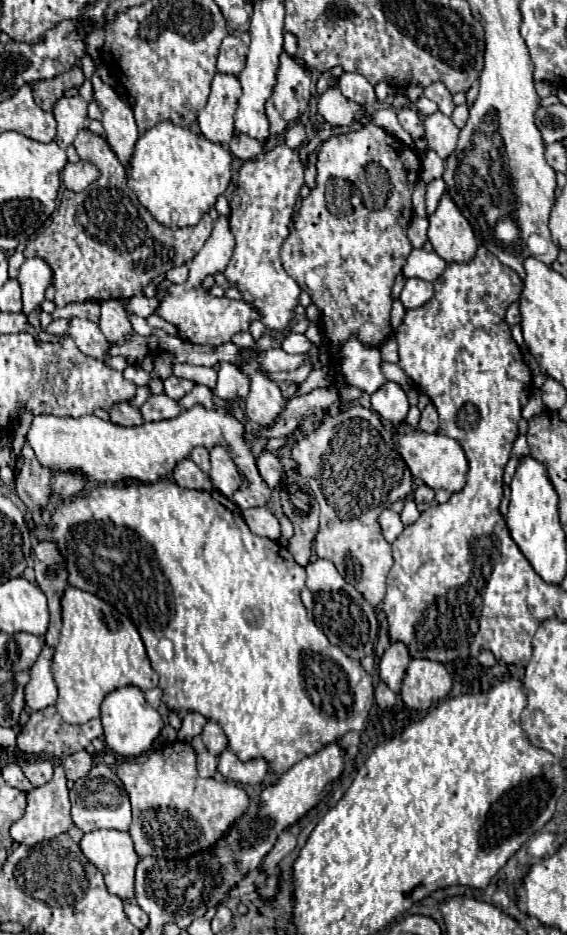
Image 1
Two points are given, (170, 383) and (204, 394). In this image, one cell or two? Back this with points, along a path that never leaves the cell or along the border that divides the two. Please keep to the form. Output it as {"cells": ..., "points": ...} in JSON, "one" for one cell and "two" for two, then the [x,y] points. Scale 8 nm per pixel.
{"cells":"two","points":[[178,402],[188,391],[192,390],[192,387],[194,387],[195,384]]}

